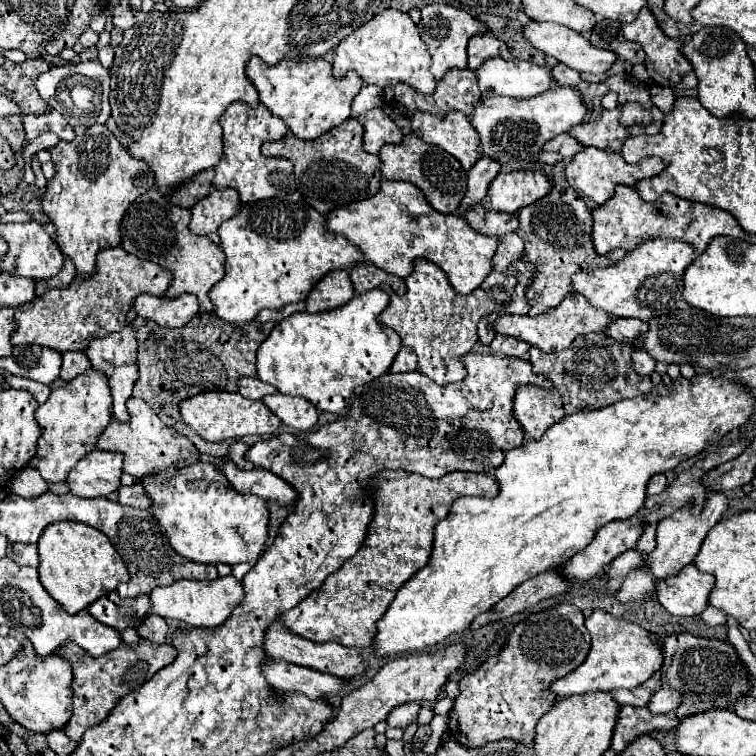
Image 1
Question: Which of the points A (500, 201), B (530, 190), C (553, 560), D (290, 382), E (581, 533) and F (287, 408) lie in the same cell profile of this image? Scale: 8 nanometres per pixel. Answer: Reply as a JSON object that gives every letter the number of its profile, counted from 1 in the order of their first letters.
{"A":1,"B":1,"C":2,"D":3,"E":2,"F":4}

